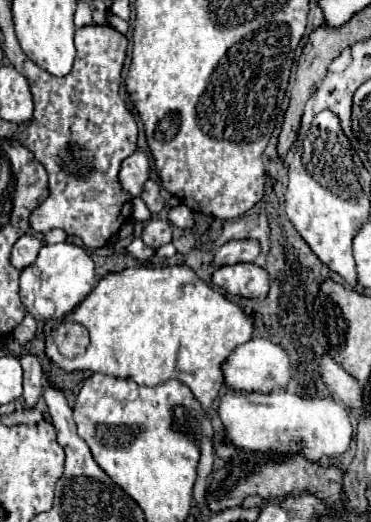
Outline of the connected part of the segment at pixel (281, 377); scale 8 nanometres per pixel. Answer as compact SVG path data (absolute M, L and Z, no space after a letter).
M250 339L248 343L238 345L222 363L224 385L232 391L280 391L288 385L290 373L290 359L286 351L268 339Z

